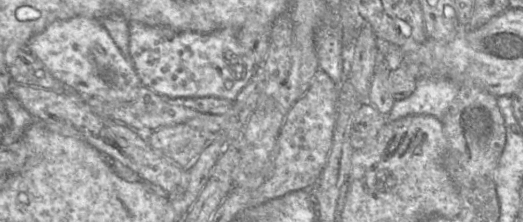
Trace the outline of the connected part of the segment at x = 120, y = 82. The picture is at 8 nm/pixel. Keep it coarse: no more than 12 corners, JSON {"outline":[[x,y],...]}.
{"outline":[[100,19],[56,20],[27,49],[67,89],[129,101],[143,86]]}

